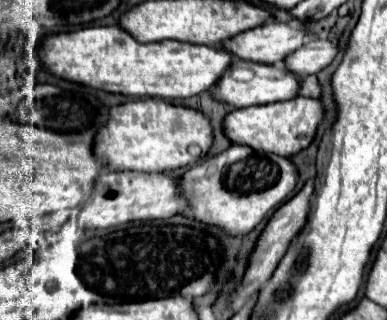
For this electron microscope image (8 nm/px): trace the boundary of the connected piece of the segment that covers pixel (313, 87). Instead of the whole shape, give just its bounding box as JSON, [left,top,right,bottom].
[300,74,322,98]

